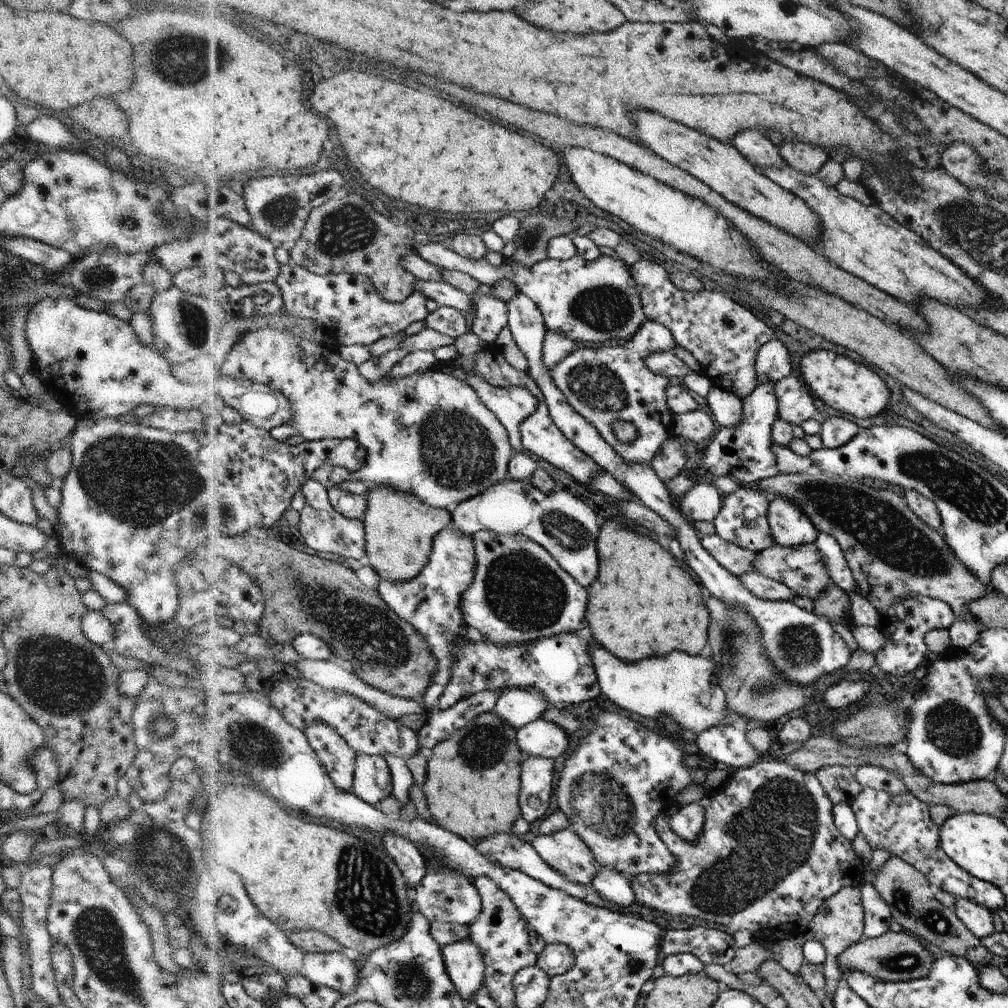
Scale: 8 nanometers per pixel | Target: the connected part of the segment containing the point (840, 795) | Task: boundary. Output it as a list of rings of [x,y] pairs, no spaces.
[[[832,765],[816,772],[834,805],[838,802],[852,804],[852,800],[862,792],[863,787],[854,778],[853,771],[853,768]]]

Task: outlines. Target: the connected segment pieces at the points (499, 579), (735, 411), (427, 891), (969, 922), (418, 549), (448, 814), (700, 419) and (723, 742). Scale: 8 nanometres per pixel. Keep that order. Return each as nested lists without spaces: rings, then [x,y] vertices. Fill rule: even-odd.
[[[483,530],[472,535],[476,550],[476,576],[471,587],[463,594],[460,610],[464,612],[466,626],[475,628],[490,642],[506,646],[528,644],[541,638],[550,638],[556,634],[579,634],[588,632],[588,596],[587,588],[575,577],[570,576],[555,557],[541,544],[524,535],[501,535]]]
[[[712,384],[708,392],[707,400],[712,414],[716,416],[716,422],[721,426],[736,426],[744,416],[743,401],[736,393],[728,392],[726,389],[718,388]]]
[[[430,872],[429,875],[418,884],[415,891],[417,906],[432,922],[445,922],[464,926],[471,925],[482,910],[482,898],[476,890],[474,880],[466,876],[452,874],[440,874]]]
[[[957,899],[952,909],[956,916],[966,924],[966,928],[979,939],[995,932],[995,914],[986,906],[980,906],[973,900]]]
[[[380,484],[370,486],[366,500],[369,502],[369,509],[364,521],[367,524],[369,556],[365,562],[378,570],[382,580],[414,580],[430,564],[439,534],[455,522],[454,512],[426,504],[412,492]]]
[[[491,711],[480,714],[448,740],[433,748],[434,756],[429,760],[428,782],[423,789],[429,810],[438,825],[473,843],[500,832],[511,832],[514,822],[522,816],[519,794],[520,787],[523,786],[522,766],[526,758],[524,752],[520,752],[516,733],[517,729],[512,724]]]
[[[695,410],[675,415],[674,434],[702,446],[710,442],[710,439],[716,434],[716,429],[706,412]]]
[[[715,726],[696,738],[699,755],[729,771],[751,767],[763,755],[748,742],[746,731],[739,726]]]

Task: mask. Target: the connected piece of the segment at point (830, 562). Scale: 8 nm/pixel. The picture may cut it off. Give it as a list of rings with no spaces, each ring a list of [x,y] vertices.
[[[822,532],[819,533],[816,540],[816,548],[818,548],[820,556],[822,556],[822,562],[826,566],[826,570],[828,570],[830,580],[846,592],[859,594],[858,584],[856,584],[856,580],[854,580],[854,576],[850,568],[848,568],[841,546],[828,534]]]

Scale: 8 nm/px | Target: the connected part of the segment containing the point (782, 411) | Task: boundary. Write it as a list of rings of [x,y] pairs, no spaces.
[[[794,375],[778,380],[774,392],[778,398],[778,417],[788,424],[801,426],[817,410],[808,394],[810,390],[806,390]]]

